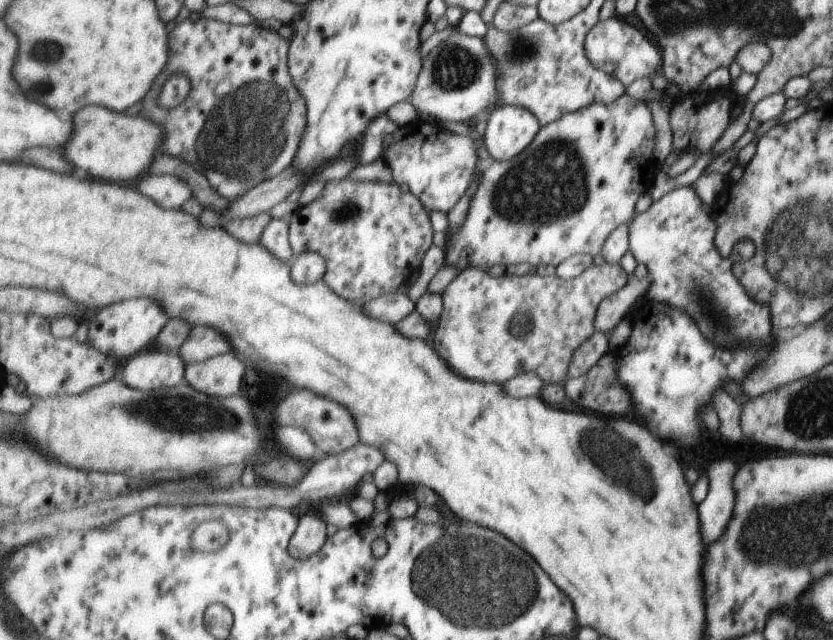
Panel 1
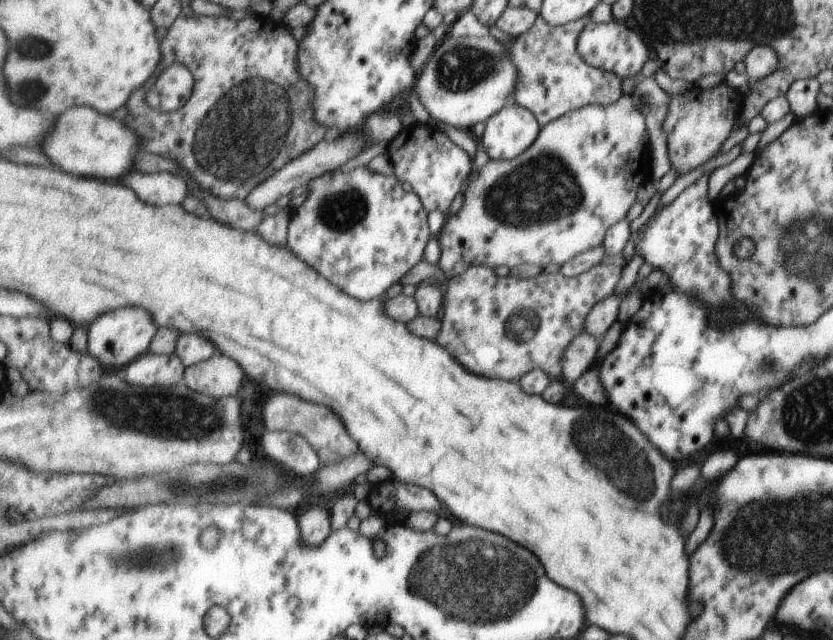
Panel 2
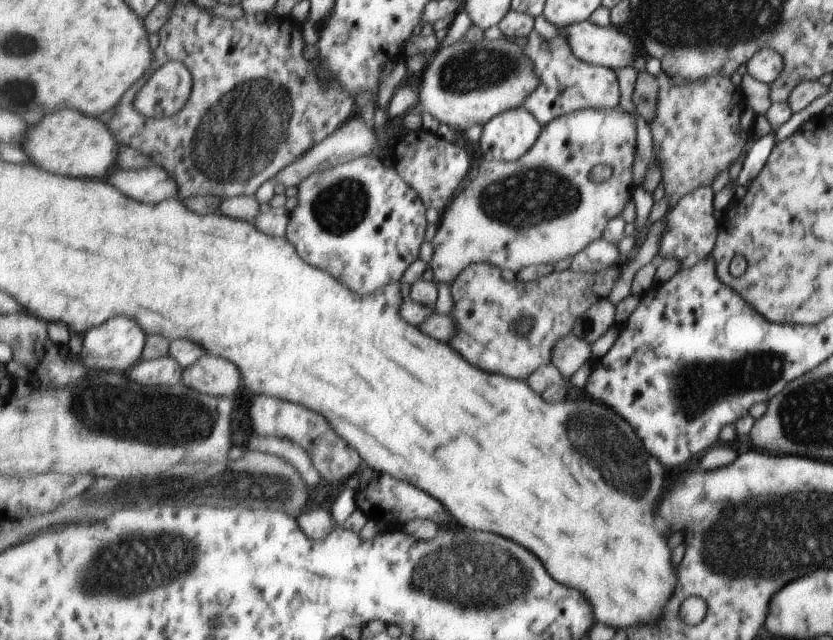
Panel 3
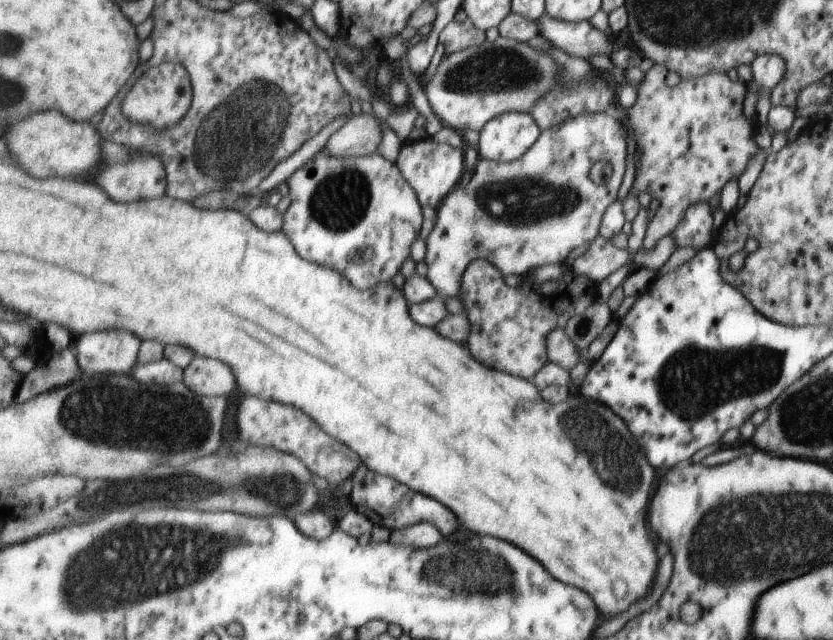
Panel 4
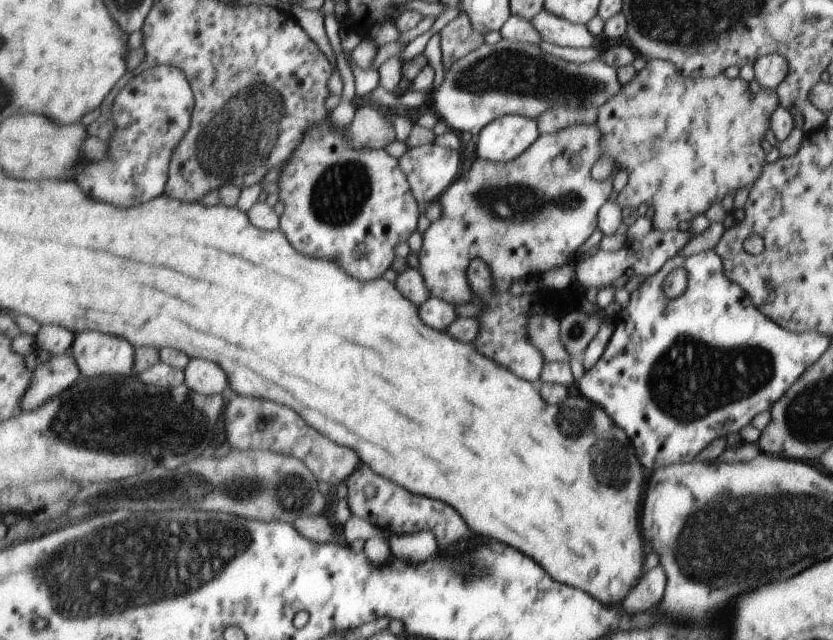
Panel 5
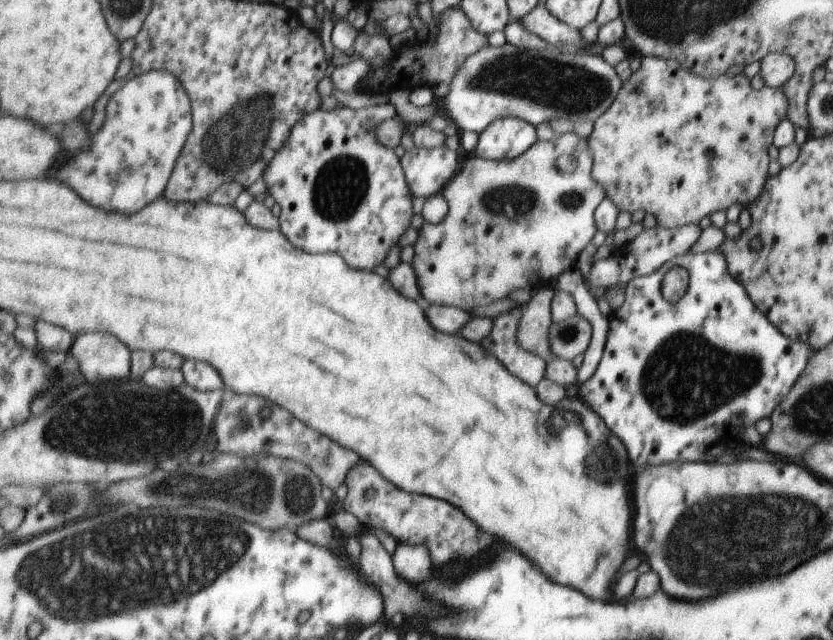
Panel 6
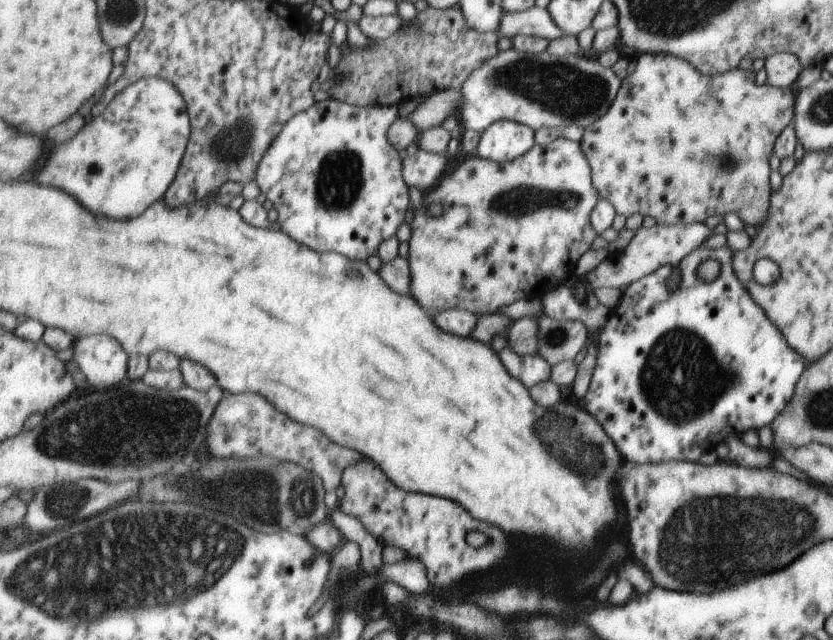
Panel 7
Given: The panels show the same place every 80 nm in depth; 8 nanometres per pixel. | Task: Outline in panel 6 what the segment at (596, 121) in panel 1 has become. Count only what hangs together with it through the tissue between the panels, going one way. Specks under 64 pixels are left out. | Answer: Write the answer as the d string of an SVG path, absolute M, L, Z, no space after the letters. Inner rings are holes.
M574 132L564 133L553 140L539 140L526 155L512 161L475 157L467 162L442 192L450 204L448 217L439 224L426 221L415 248L413 266L421 277L422 292L430 304L456 306L472 311L507 300L512 292L528 288L528 284L551 284L558 276L577 269L580 254L592 244L598 234L597 211L607 197L604 186L598 185L598 180L592 176L594 152L588 146L588 140L589 138L581 138ZM506 230L512 230L516 234L526 230L528 238L508 240ZM486 234L498 236L494 238L494 244L502 242L500 248L498 244L484 248L482 242L488 240Z

